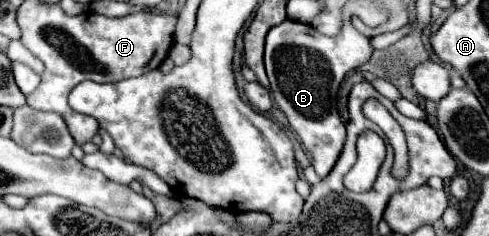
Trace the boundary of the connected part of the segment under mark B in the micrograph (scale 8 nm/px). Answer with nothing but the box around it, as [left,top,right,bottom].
[265,19,372,177]

